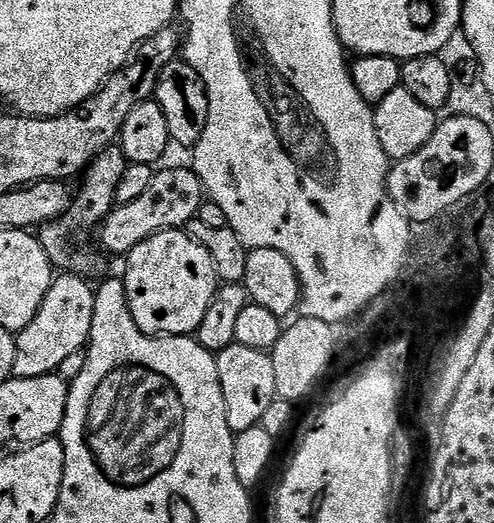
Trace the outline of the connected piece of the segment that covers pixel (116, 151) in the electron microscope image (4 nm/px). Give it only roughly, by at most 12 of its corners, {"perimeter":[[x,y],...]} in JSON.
{"perimeter":[[105,149],[83,173],[68,212],[39,229],[57,269],[85,278],[105,257],[72,236],[99,229],[117,207],[129,163]]}

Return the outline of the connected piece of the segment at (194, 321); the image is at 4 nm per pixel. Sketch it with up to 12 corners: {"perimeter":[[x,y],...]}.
{"perimeter":[[184,230],[127,253],[130,314],[148,336],[192,336],[218,287]]}

